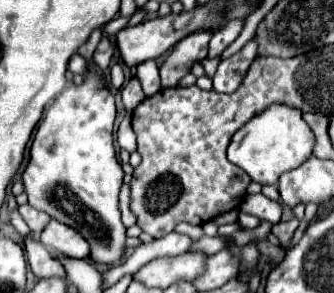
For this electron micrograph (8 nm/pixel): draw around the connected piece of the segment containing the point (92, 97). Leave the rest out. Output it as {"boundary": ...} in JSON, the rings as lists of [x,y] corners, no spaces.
{"boundary":[[[87,64],[83,84],[65,88],[49,106],[31,144],[29,164],[21,176],[29,204],[81,232],[91,244],[89,258],[95,264],[121,260],[125,248],[125,226],[119,214],[123,170],[115,158],[113,122],[115,98],[109,92],[109,84]]]}

